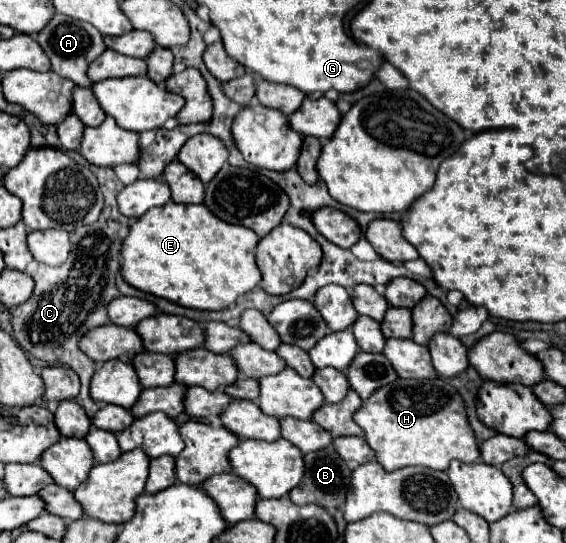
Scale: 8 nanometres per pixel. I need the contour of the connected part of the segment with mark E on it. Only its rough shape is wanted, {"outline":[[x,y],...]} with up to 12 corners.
{"outline":[[205,204],[129,226],[123,280],[197,310],[261,282],[259,236]]}

